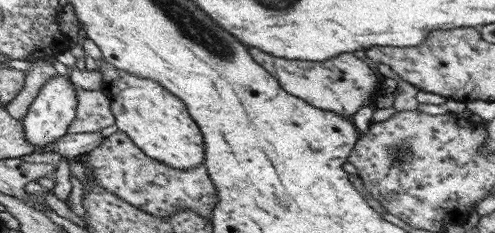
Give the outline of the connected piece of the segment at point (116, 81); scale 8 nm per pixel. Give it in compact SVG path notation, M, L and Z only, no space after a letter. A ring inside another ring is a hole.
M102 58L96 61L103 72L101 92L109 98L118 131L127 134L145 154L171 168L193 170L199 164L204 164L203 135L179 98L173 97L173 94L164 90L156 81L132 76L107 65Z

